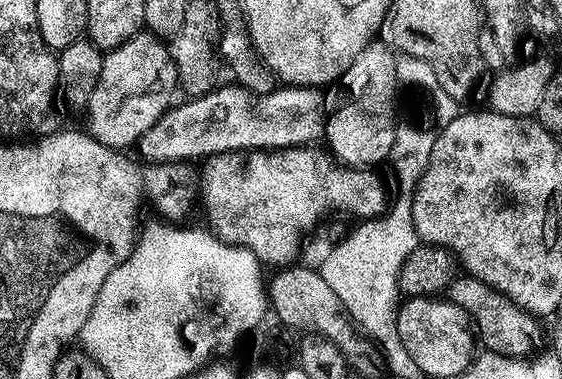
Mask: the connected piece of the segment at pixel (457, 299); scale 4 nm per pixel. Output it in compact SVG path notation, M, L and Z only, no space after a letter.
M459 273L446 284L446 302L457 305L467 311L472 324L477 328L477 339L488 351L495 351L498 355L526 356L531 338L538 333L539 327L534 318L517 306L509 297L505 297L497 289L485 285L477 277L466 273Z

